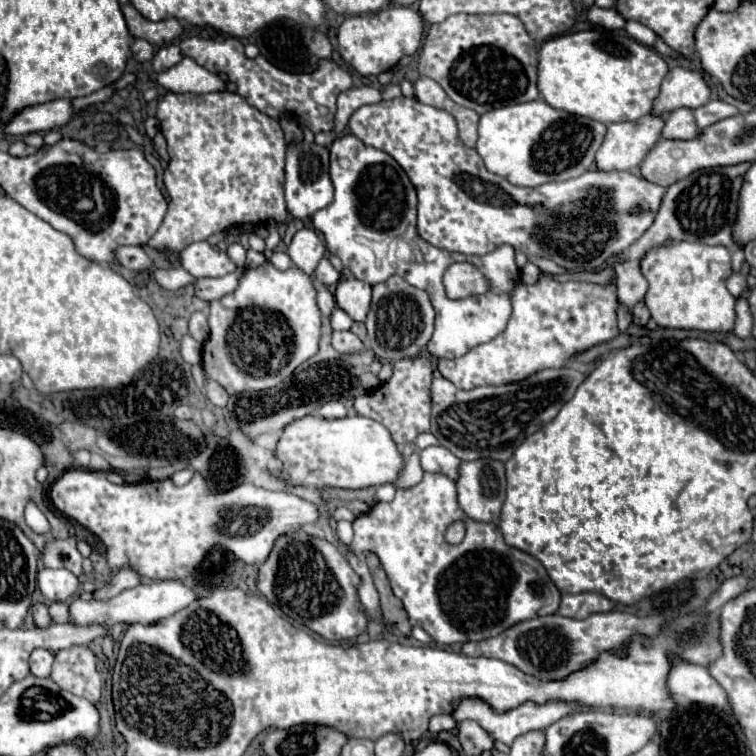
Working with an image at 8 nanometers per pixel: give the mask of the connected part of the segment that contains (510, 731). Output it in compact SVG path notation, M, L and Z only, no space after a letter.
M465 699L459 703L459 707L455 709L453 717L457 721L463 721L463 719L475 719L489 735L493 741L503 741L505 745L511 745L515 737L527 733L527 731L533 731L533 729L547 729L553 721L559 721L561 717L565 717L565 713L573 713L573 711L587 711L589 707L579 707L579 705L569 705L569 703L545 703L545 705L535 705L535 703L525 703L525 705L519 705L517 709L509 711L509 713L495 713L489 705L485 705L485 701L481 699Z

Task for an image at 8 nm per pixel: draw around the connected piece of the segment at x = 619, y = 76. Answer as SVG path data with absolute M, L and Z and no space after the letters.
M579 31L547 39L539 47L537 63L537 87L541 97L555 109L583 115L601 123L635 121L645 113L651 113L653 101L659 97L661 81L667 73L667 63L651 47L645 47L631 39L625 31Z

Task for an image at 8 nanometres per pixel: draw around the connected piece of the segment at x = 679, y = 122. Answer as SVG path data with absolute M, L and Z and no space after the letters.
M675 109L671 115L665 119L663 127L663 137L665 139L693 139L699 135L699 129L695 125L695 117L691 109Z

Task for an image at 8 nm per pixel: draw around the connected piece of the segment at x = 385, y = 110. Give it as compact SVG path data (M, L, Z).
M397 97L375 105L363 105L349 119L349 129L365 145L389 153L409 175L419 197L419 237L439 249L457 251L465 255L485 255L497 249L499 245L509 243L517 251L523 251L527 257L549 257L557 265L567 267L575 273L597 271L605 267L613 257L623 253L633 241L637 241L637 237L641 237L645 229L649 229L665 193L661 185L645 181L641 175L633 175L629 171L603 169L591 169L585 171L581 177L561 183L545 183L535 189L515 187L503 177L489 173L477 151L467 149L461 143L453 115L437 107L425 105L417 101L417 97Z

